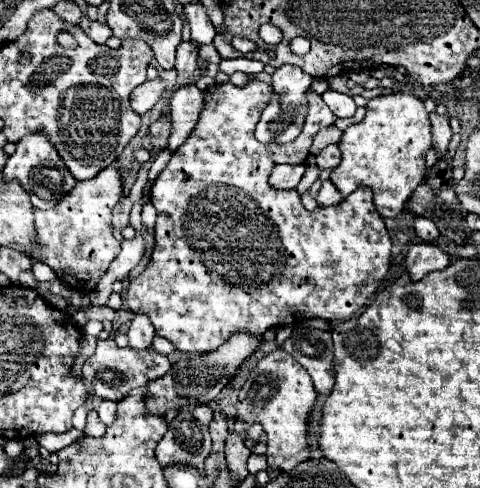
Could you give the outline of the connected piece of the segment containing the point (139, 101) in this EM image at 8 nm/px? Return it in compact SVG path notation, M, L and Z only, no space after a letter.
M158 78L158 80L144 82L144 84L140 84L140 86L132 92L132 96L130 96L130 106L132 106L132 110L134 110L136 114L144 116L146 112L150 112L150 110L158 104L158 100L164 96L164 92L166 92L166 86L164 86L164 82L162 82L160 78Z

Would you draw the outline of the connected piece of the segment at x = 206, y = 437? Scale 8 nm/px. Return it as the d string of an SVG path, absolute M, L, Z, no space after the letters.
M180 414L170 422L168 432L156 446L156 458L162 468L192 466L204 470L204 460L210 454L210 434L204 424Z

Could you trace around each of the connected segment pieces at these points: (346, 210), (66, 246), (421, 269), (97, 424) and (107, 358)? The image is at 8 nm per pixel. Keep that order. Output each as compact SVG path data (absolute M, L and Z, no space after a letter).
M250 80L244 88L236 88L230 82L228 84L212 84L204 92L204 108L200 112L200 120L198 120L194 132L172 154L168 166L160 172L160 176L152 184L150 202L154 204L154 208L158 212L158 220L156 220L156 228L154 228L154 252L150 256L150 262L148 262L146 270L138 278L130 280L128 290L126 290L126 304L128 304L130 312L146 314L150 318L150 322L154 324L156 334L170 340L174 344L174 348L180 350L180 352L198 352L198 354L212 352L220 344L224 344L224 340L228 340L228 336L232 332L236 332L236 330L246 330L246 332L252 332L252 334L264 334L270 328L294 326L296 322L308 320L308 318L324 318L328 322L348 320L378 290L380 282L384 280L384 276L386 276L386 272L390 268L390 246L392 244L390 244L390 236L388 236L388 230L384 226L384 220L376 212L376 208L372 204L372 190L370 188L358 188L356 192L352 192L352 196L344 198L342 204L336 204L336 206L330 206L330 208L318 206L312 212L302 208L300 194L296 190L292 190L292 192L276 192L274 188L270 188L268 176L270 176L272 168L276 164L300 164L302 160L306 160L308 154L310 154L312 138L318 134L318 130L326 128L326 126L332 126L336 122L336 116L324 104L322 96L318 96L316 92L308 92L310 110L308 110L306 124L304 124L304 130L300 132L300 136L290 144L260 144L254 138L254 128L256 128L256 122L258 122L262 110L268 106L270 100L272 100L272 86L268 86L264 82L258 82L258 80Z
M108 166L100 176L78 182L68 196L50 210L34 210L36 244L40 248L26 252L32 262L48 264L60 282L68 284L80 294L94 292L98 280L108 270L110 262L120 252L120 242L112 236L112 208L122 196L122 180L116 166Z
M414 244L410 246L404 266L410 280L422 280L428 272L442 270L450 264L450 254L436 244Z
M90 410L88 420L86 420L86 426L84 426L84 434L86 436L102 436L104 434L104 424L100 422L96 410Z
M112 338L100 340L96 346L96 352L84 362L82 374L88 382L94 386L94 394L100 396L102 400L122 400L132 388L146 386L152 380L162 378L170 370L170 362L166 356L154 352L152 348L144 352L132 352L130 348L118 348Z

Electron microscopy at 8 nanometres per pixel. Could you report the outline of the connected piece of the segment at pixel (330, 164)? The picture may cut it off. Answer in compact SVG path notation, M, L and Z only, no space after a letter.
M332 144L332 146L328 146L328 148L324 148L318 156L316 156L316 166L320 168L320 170L324 170L324 168L336 168L340 164L340 148L338 148L338 144Z

